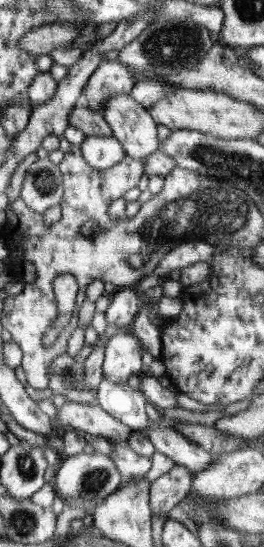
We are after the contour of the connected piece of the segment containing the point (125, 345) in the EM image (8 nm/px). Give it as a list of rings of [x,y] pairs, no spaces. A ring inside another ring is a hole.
[[[119,333],[109,338],[102,363],[103,380],[121,382],[141,374],[144,346],[133,334]]]

